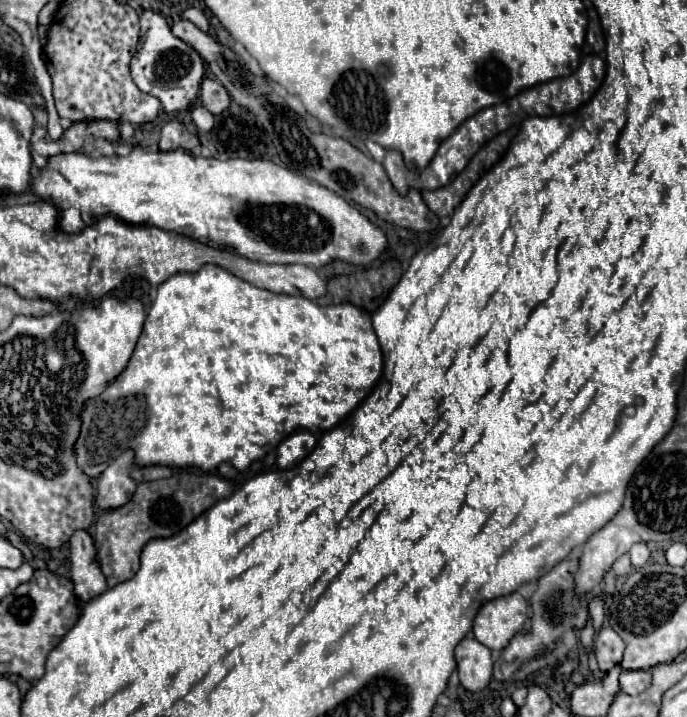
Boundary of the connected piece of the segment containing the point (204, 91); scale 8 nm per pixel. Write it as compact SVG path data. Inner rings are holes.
M205 78L201 82L201 92L199 92L201 104L211 112L211 114L221 114L223 110L229 108L231 98L227 94L227 90L223 88L221 82L213 80L213 78Z

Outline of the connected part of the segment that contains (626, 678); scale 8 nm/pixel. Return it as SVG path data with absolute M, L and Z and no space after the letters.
M623 670L619 676L621 692L627 692L629 696L641 694L651 684L651 674L647 670Z

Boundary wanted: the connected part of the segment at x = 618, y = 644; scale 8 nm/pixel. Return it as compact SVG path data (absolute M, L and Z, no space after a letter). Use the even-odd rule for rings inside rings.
M601 628L595 638L595 650L597 650L599 668L603 672L609 672L613 666L621 664L625 642L619 638L619 634L613 628Z

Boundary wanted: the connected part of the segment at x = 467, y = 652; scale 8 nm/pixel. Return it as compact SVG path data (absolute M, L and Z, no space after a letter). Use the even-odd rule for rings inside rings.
M463 638L455 648L455 660L459 670L459 680L465 690L483 690L493 674L493 660L487 646L479 644L475 638Z

